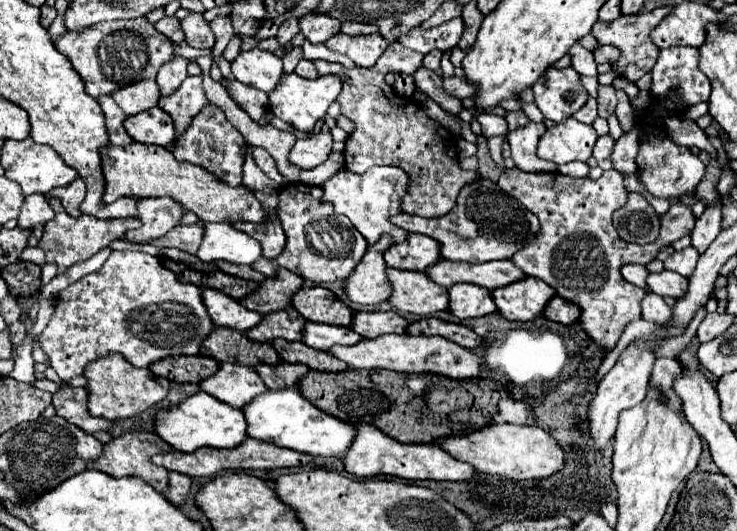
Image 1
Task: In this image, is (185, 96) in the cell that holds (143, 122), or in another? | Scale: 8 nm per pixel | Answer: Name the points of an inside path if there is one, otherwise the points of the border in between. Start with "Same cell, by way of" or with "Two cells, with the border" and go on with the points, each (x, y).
Two cells, with the border (158, 106), (164, 109), (166, 113), (169, 113), (170, 117), (172, 117), (172, 119), (174, 120), (176, 139)

